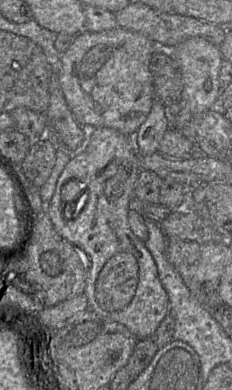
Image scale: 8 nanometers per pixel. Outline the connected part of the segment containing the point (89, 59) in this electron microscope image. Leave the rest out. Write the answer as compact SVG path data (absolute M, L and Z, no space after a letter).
M122 27L99 32L83 30L74 36L69 48L61 54L57 74L64 98L76 121L85 129L108 127L133 137L147 119L156 99L150 60L157 47L145 35Z

